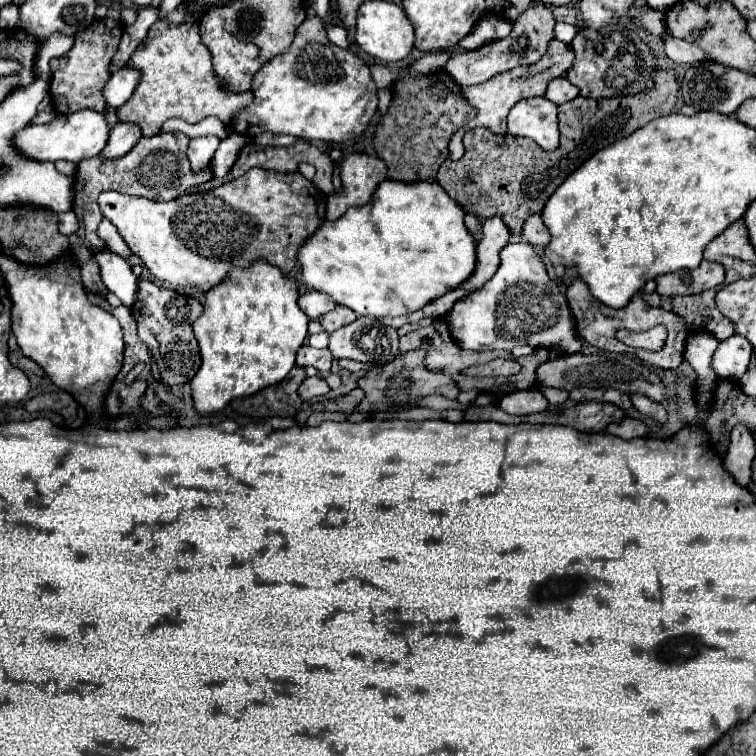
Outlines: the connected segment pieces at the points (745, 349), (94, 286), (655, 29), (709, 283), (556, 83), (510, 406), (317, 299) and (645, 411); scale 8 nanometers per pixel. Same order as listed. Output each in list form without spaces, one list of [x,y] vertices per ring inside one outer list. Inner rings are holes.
[[[732,335],[724,341],[720,341],[712,367],[718,373],[720,379],[740,379],[744,371],[748,369],[752,357],[752,345],[742,335]]]
[[[90,259],[88,263],[82,265],[82,283],[86,287],[88,293],[94,293],[94,295],[106,295],[108,289],[104,287],[102,279],[100,279],[100,267],[94,259]]]
[[[648,11],[646,15],[640,17],[640,21],[654,35],[662,35],[666,31],[666,27],[664,27],[664,13],[660,13],[660,11]]]
[[[702,261],[694,271],[682,273],[666,273],[656,277],[658,293],[662,297],[676,297],[676,295],[694,295],[706,289],[712,289],[724,281],[724,267],[720,263]]]
[[[558,77],[554,81],[548,83],[546,89],[546,99],[550,99],[556,105],[562,105],[566,101],[572,101],[574,97],[578,97],[578,87],[574,87],[572,83],[568,83],[568,79]]]
[[[516,391],[500,399],[500,407],[512,415],[528,415],[544,411],[548,407],[546,397],[540,391]]]
[[[320,291],[304,293],[298,299],[298,305],[310,319],[318,319],[318,317],[322,317],[324,313],[328,313],[328,311],[332,311],[336,307],[336,303],[328,295],[324,295]]]
[[[640,393],[632,395],[632,403],[642,415],[648,415],[650,419],[654,419],[658,423],[666,423],[666,409],[660,403],[656,403],[656,401],[648,399],[646,395],[640,395]]]

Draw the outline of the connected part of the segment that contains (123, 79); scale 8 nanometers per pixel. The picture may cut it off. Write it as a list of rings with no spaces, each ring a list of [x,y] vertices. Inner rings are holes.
[[[128,65],[120,67],[104,87],[104,99],[110,109],[118,109],[126,99],[132,97],[134,89],[140,83],[138,71],[132,71]]]

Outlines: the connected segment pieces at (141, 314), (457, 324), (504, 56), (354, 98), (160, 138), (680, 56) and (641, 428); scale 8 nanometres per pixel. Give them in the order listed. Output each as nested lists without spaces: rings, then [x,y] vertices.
[[[140,281],[138,299],[132,305],[132,313],[138,323],[138,337],[148,345],[152,359],[160,369],[162,383],[168,387],[190,383],[190,379],[196,375],[200,367],[200,351],[192,333],[192,323],[202,315],[200,301],[180,295],[172,289],[158,287],[150,281]]]
[[[510,243],[500,251],[500,267],[478,291],[454,303],[446,317],[454,341],[462,349],[506,349],[518,345],[560,347],[576,353],[580,341],[574,339],[574,319],[566,297],[546,275],[544,263],[528,243]]]
[[[536,3],[532,9],[526,9],[514,21],[514,29],[512,29],[512,33],[508,37],[504,37],[500,41],[494,41],[494,43],[488,43],[488,45],[484,45],[480,49],[474,49],[474,51],[462,51],[462,53],[452,55],[452,59],[446,63],[446,71],[462,87],[468,87],[468,85],[484,83],[484,81],[492,79],[494,75],[510,71],[514,67],[532,65],[546,53],[548,41],[554,37],[554,33],[552,33],[554,25],[556,25],[556,21],[554,21],[554,15],[550,13],[550,9],[540,5],[540,3]]]
[[[306,17],[290,49],[258,71],[252,91],[254,101],[234,119],[234,129],[248,137],[270,131],[286,135],[326,135],[300,139],[340,143],[358,137],[378,107],[378,87],[370,75],[370,67],[354,51],[334,45],[326,37],[318,17]]]
[[[162,133],[154,137],[142,137],[136,147],[124,155],[124,159],[84,159],[78,165],[78,173],[74,177],[74,213],[84,223],[84,237],[92,249],[102,251],[106,243],[98,237],[98,223],[102,221],[100,207],[96,203],[102,191],[120,191],[126,195],[138,195],[152,201],[172,201],[182,195],[192,185],[198,185],[198,177],[190,171],[190,163],[186,157],[190,137],[184,133]]]
[[[668,33],[662,35],[662,41],[664,41],[664,51],[666,55],[674,61],[674,63],[696,63],[696,61],[702,61],[706,59],[704,51],[700,51],[696,45],[684,41],[684,39],[678,39],[678,37],[672,37]]]
[[[624,417],[622,421],[612,423],[606,431],[612,433],[612,435],[618,435],[618,437],[622,437],[622,439],[634,439],[634,437],[646,437],[648,427],[646,427],[642,421],[638,421],[638,419]]]

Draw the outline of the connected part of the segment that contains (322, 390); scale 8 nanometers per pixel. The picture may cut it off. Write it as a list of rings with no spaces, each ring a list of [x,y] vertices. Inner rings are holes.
[[[314,375],[314,377],[306,377],[306,379],[302,381],[302,385],[298,387],[298,393],[300,393],[302,399],[320,397],[320,395],[326,395],[328,391],[330,391],[328,383],[326,383],[322,377],[318,377],[318,375]]]

